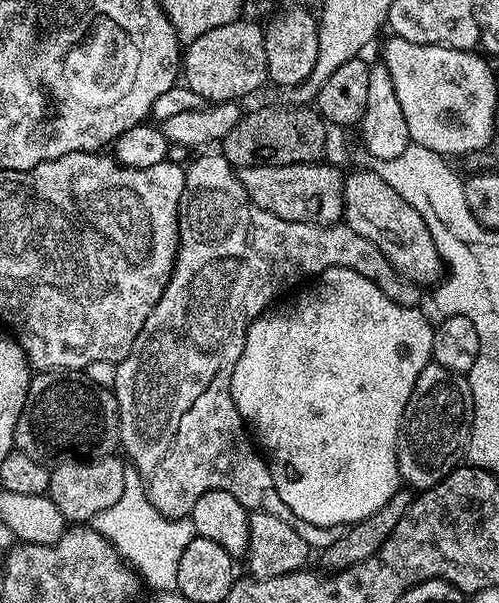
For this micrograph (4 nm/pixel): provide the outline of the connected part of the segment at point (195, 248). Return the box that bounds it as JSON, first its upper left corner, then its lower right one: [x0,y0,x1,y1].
[111,152,418,548]

